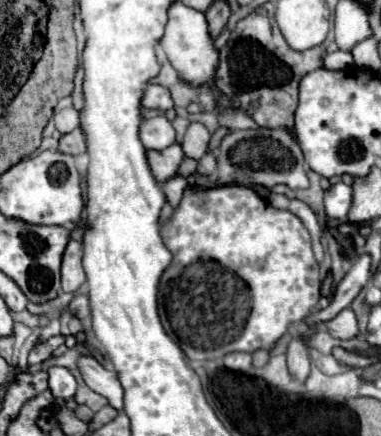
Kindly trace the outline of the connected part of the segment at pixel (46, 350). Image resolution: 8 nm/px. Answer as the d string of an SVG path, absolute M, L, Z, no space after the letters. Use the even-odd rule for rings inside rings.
M59 335L59 337L51 337L49 341L43 341L43 343L35 345L33 351L29 353L29 365L39 365L41 361L49 359L49 357L53 355L53 351L55 351L59 345L63 345L63 341L65 341L65 337Z

